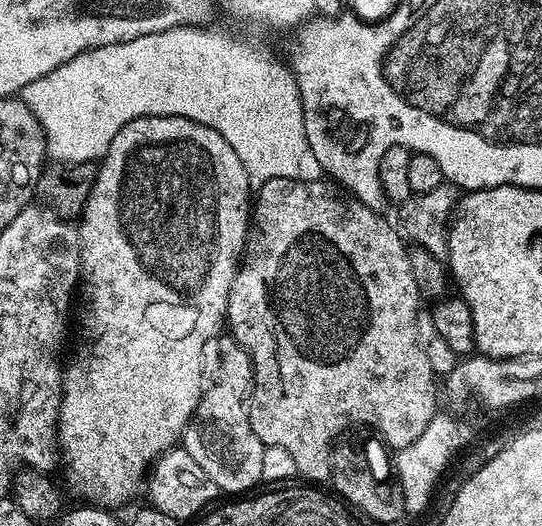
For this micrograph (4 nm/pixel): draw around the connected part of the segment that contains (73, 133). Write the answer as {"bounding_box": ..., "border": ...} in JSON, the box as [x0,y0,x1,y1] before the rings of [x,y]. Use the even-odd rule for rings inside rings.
{"bounding_box":[21,25,324,185],"border":[[[207,25],[174,27],[161,33],[149,33],[145,37],[133,37],[133,41],[94,47],[88,51],[82,51],[77,57],[65,61],[60,67],[53,69],[47,75],[37,77],[37,81],[25,85],[21,97],[25,101],[25,105],[29,105],[29,109],[33,109],[37,121],[41,121],[43,136],[47,138],[48,156],[63,165],[68,165],[67,163],[87,163],[90,159],[95,159],[94,161],[102,160],[103,154],[109,149],[115,134],[125,125],[129,125],[129,121],[133,121],[137,117],[176,115],[177,117],[192,119],[217,133],[221,133],[221,137],[225,137],[225,141],[229,141],[229,145],[233,145],[233,153],[237,153],[237,157],[241,157],[241,165],[245,165],[247,180],[252,185],[258,185],[277,177],[285,177],[286,179],[324,178],[317,157],[313,157],[313,149],[309,149],[309,137],[305,137],[303,106],[301,105],[299,90],[295,84],[295,75],[290,66],[283,61],[271,63],[271,59],[267,59],[267,55],[231,55],[231,51],[235,51],[235,47],[231,47],[231,43],[227,43],[227,39],[219,39],[219,35],[207,35]]]}

